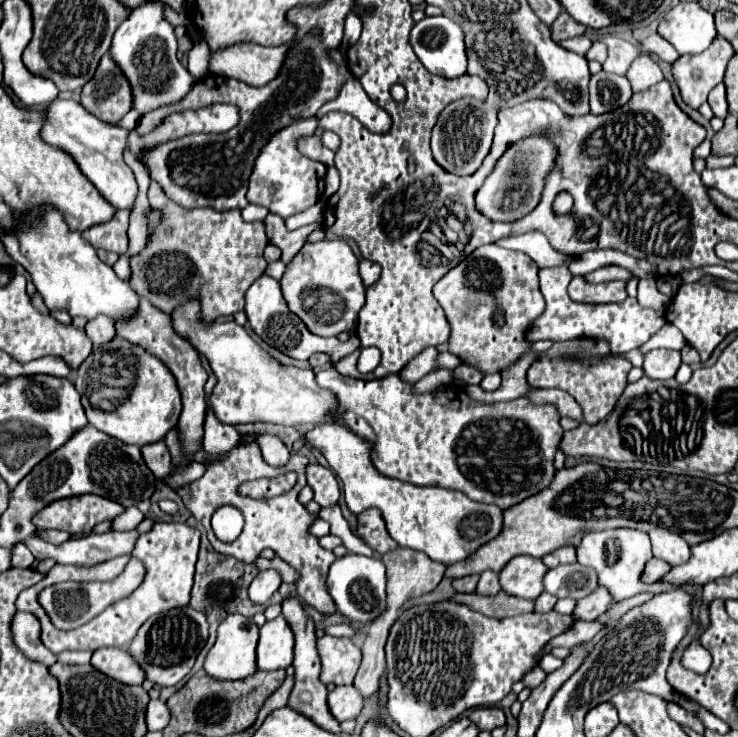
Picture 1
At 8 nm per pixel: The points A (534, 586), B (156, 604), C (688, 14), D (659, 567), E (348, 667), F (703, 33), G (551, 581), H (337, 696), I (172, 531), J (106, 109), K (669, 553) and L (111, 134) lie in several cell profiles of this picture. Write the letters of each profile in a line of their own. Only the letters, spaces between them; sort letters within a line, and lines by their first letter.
A
B I
C F
D
E
G
H
J
K
L

